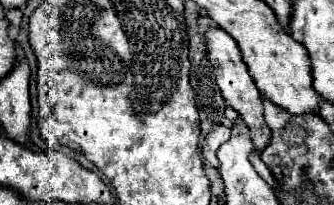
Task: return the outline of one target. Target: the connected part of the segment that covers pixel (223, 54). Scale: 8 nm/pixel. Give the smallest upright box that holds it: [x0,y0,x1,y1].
[204,26,270,150]

